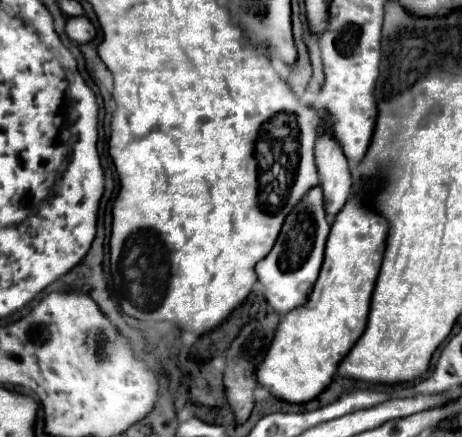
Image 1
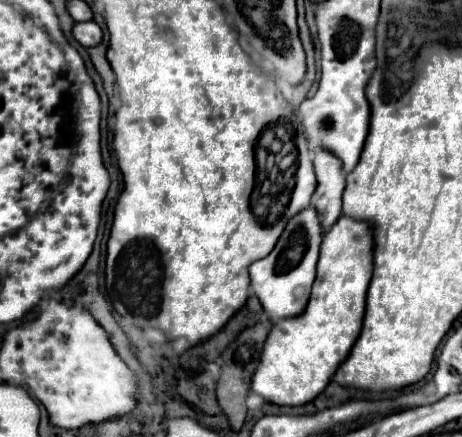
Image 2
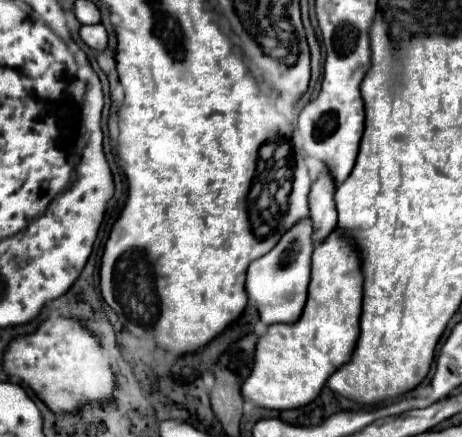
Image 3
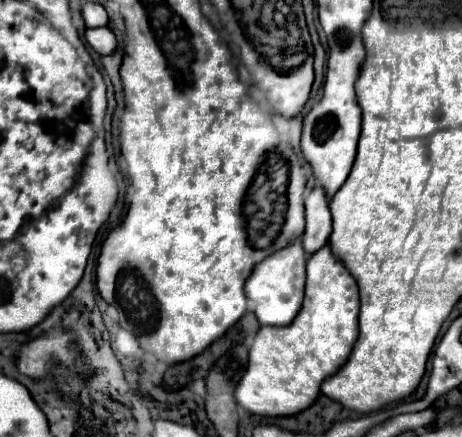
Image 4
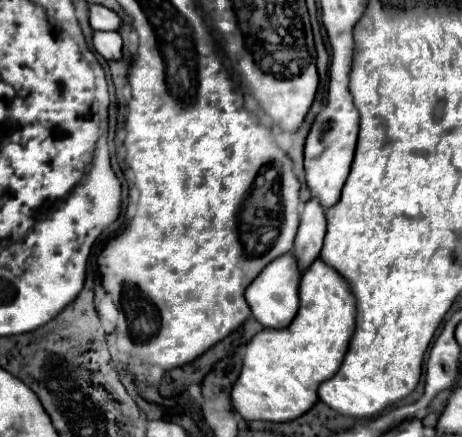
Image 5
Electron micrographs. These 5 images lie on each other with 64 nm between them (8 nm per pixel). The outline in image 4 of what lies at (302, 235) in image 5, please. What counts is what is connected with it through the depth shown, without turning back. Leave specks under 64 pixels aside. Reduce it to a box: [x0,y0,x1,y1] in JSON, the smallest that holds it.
[304,186,332,254]

